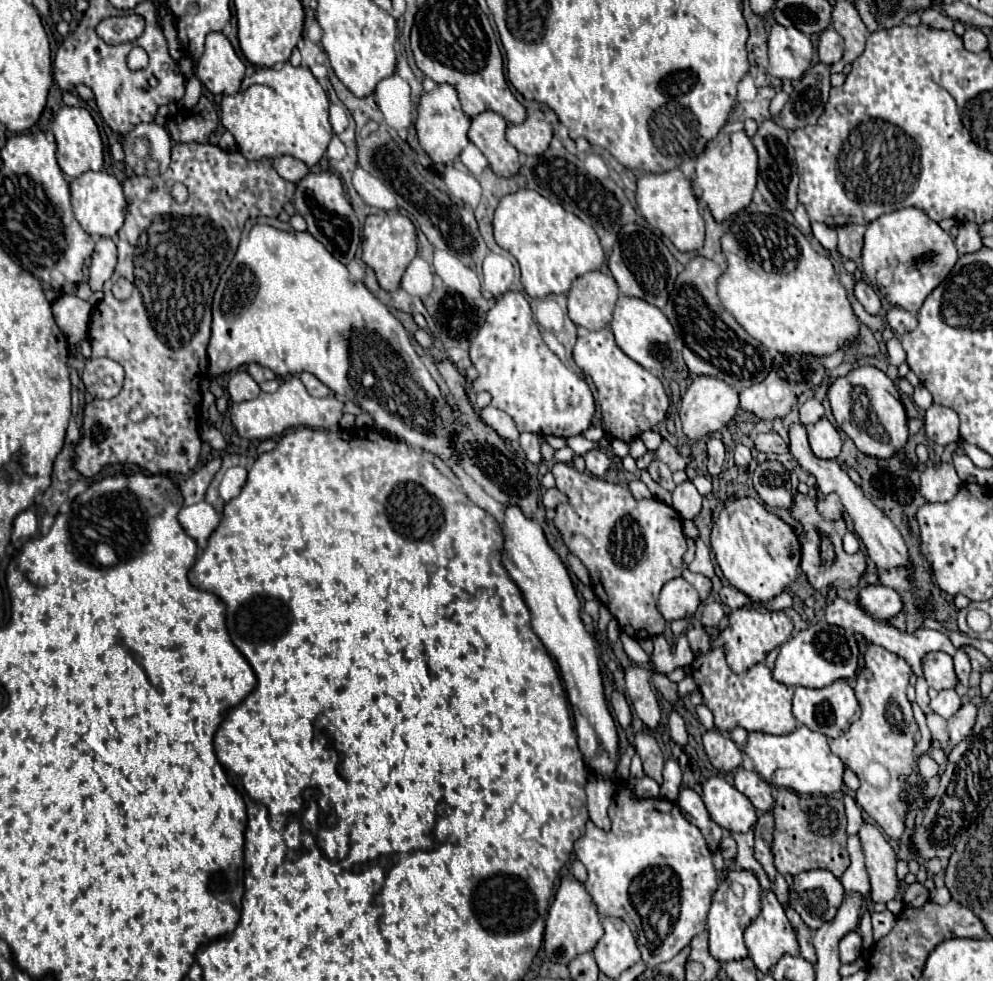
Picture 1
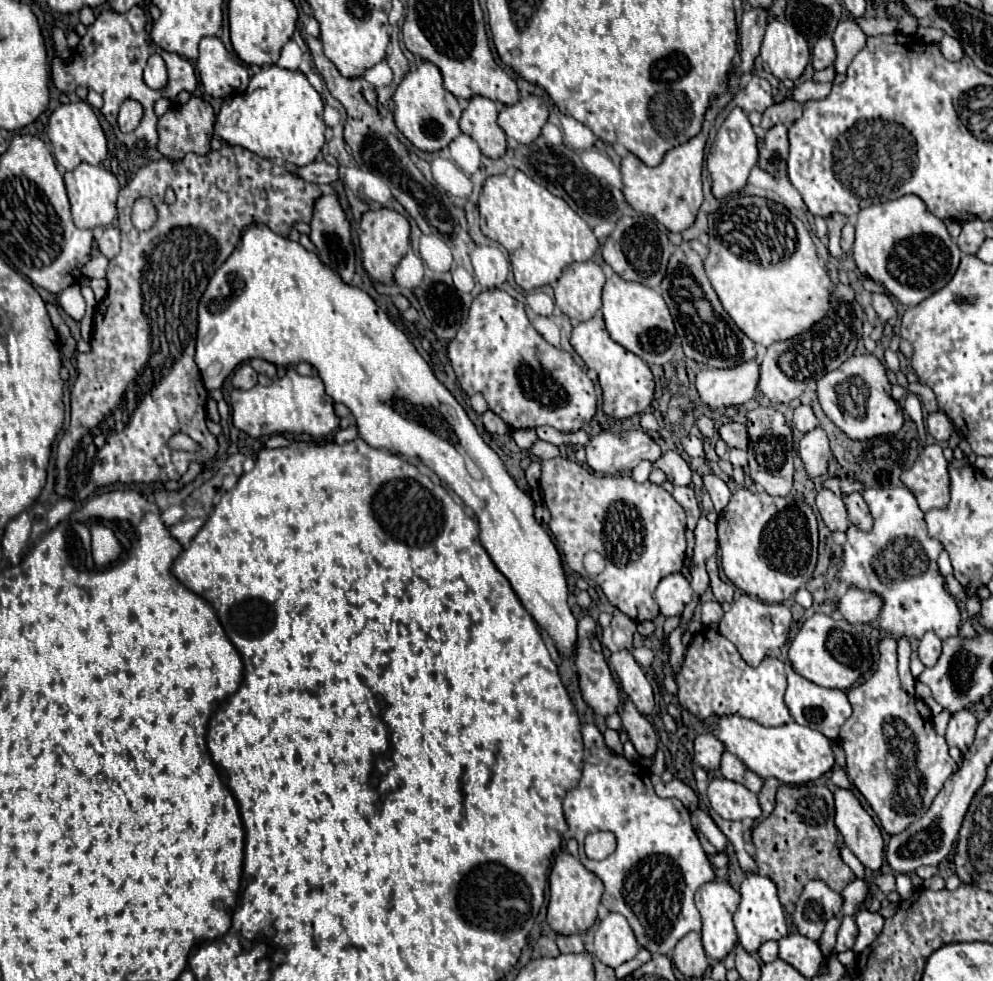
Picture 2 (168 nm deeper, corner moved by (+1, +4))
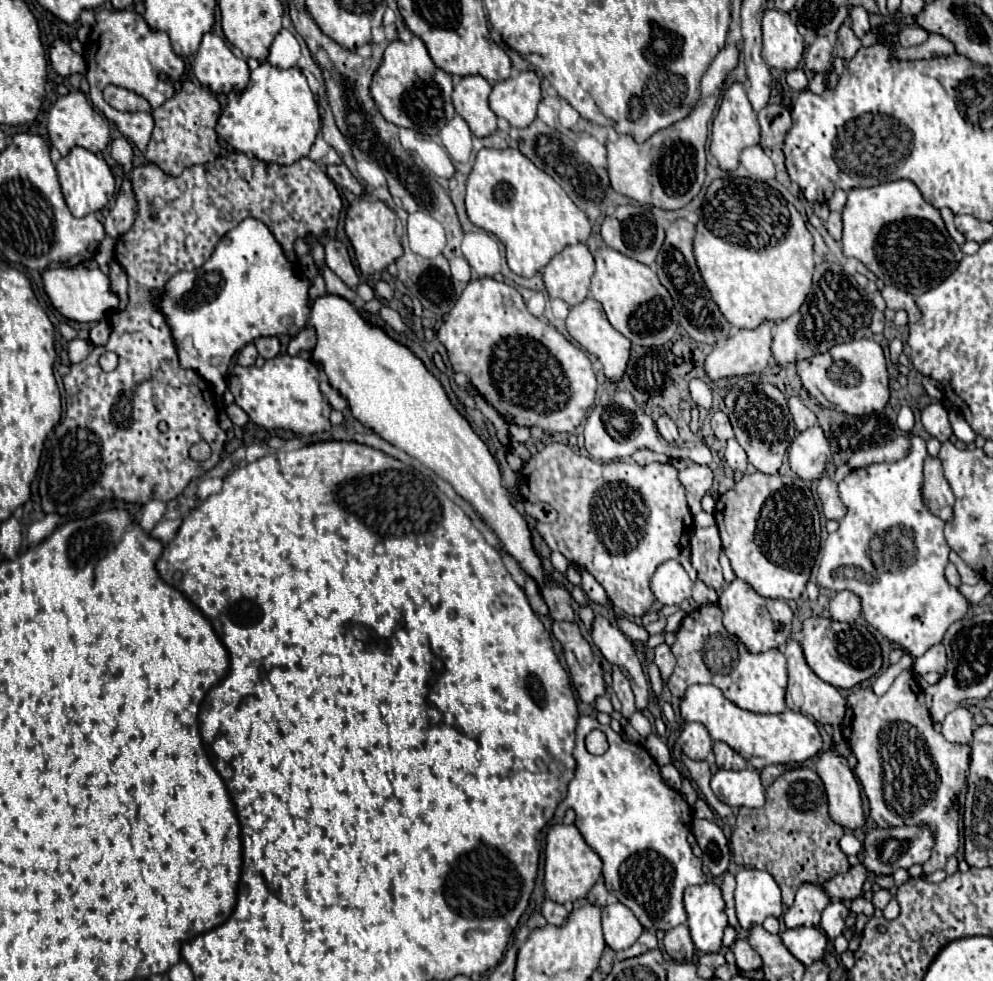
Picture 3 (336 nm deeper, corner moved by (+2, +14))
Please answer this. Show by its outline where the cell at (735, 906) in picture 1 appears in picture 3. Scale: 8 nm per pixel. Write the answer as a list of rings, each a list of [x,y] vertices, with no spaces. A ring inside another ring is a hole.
[[[699,884],[685,888],[683,904],[691,940],[701,952],[719,952],[723,930],[727,926],[725,902],[717,884]]]

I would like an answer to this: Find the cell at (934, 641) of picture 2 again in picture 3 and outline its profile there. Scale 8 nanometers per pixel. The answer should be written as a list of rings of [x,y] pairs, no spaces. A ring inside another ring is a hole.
[[[937,644],[933,648],[929,648],[923,656],[919,656],[913,664],[913,672],[917,676],[923,676],[927,672],[937,672],[937,674],[943,674],[945,672],[945,662],[947,662],[947,656],[945,656],[945,648],[943,644]]]

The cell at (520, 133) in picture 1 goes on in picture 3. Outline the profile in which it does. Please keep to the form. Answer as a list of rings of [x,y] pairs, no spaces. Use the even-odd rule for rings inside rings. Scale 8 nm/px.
[[[525,70],[517,76],[495,82],[489,94],[489,108],[515,128],[527,128],[535,120],[539,102],[541,88],[533,70]]]

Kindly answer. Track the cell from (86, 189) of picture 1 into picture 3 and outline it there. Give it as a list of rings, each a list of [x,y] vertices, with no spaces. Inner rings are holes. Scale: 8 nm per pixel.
[[[81,146],[71,148],[69,154],[63,156],[55,164],[55,168],[57,168],[61,188],[63,188],[65,202],[67,202],[67,206],[69,206],[69,210],[71,210],[71,214],[75,218],[83,218],[83,216],[87,216],[91,212],[97,212],[97,210],[105,208],[109,198],[115,194],[115,178],[111,174],[107,162],[101,156],[89,152],[89,150],[81,148]]]

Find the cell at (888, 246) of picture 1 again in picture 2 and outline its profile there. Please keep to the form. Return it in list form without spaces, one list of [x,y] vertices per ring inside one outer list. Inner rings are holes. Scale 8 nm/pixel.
[[[912,194],[876,206],[868,206],[858,212],[856,242],[852,248],[852,256],[856,268],[864,276],[870,276],[874,282],[882,284],[886,292],[904,306],[916,306],[924,298],[946,286],[946,282],[954,276],[954,270],[958,268],[960,262],[960,250],[956,242],[950,238],[946,224],[940,218],[934,218],[934,214],[926,210],[926,204],[920,198],[914,198]]]

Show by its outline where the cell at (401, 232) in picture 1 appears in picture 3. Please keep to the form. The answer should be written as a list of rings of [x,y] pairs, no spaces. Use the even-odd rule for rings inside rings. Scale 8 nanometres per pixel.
[[[359,198],[355,202],[351,202],[351,206],[345,212],[345,234],[351,240],[351,246],[355,250],[355,258],[357,258],[357,266],[359,270],[367,276],[373,272],[383,272],[391,262],[395,262],[401,254],[401,242],[395,236],[395,212],[391,208],[387,208],[381,200],[367,200],[367,198]]]

